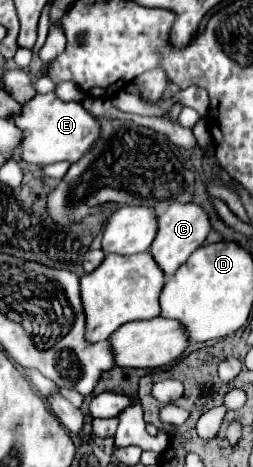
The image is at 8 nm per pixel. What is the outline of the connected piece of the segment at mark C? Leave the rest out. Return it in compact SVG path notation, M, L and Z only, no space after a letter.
M196 202L170 204L168 210L164 214L160 214L160 218L158 218L158 236L152 242L150 252L152 252L154 260L158 262L158 266L164 270L164 274L172 276L176 272L176 268L180 268L180 264L184 264L190 258L190 254L202 246L202 242L208 238L210 232L212 232L210 216L200 204L196 204Z

